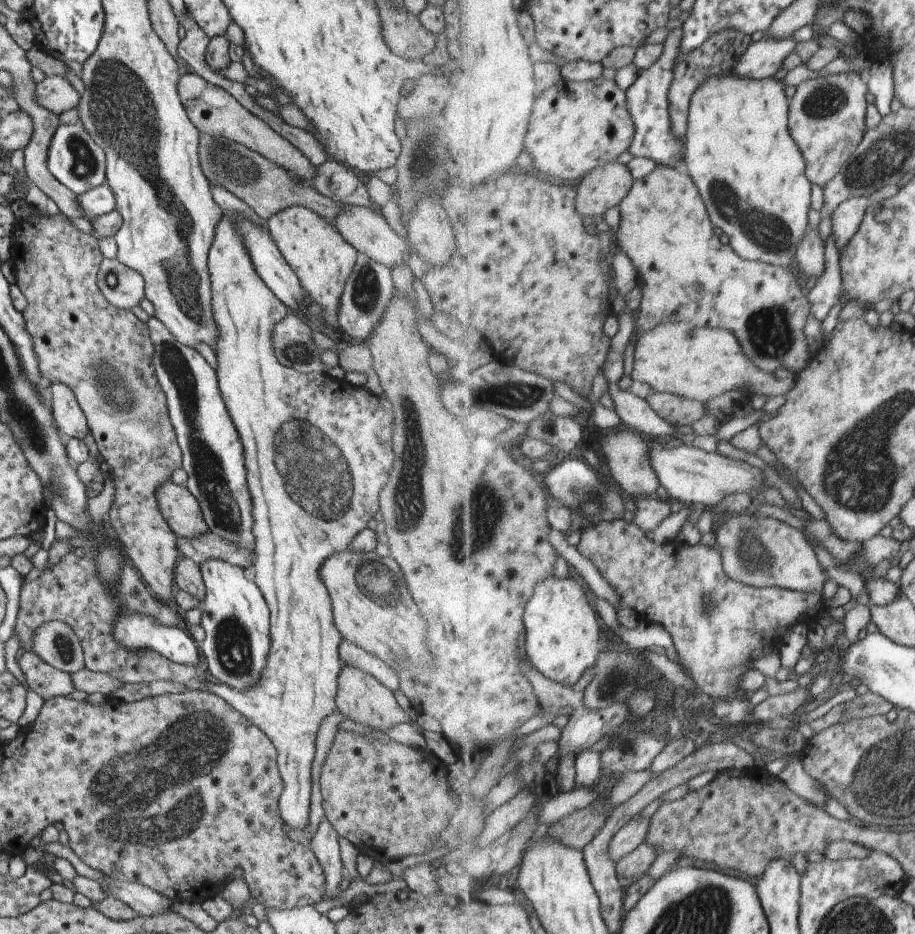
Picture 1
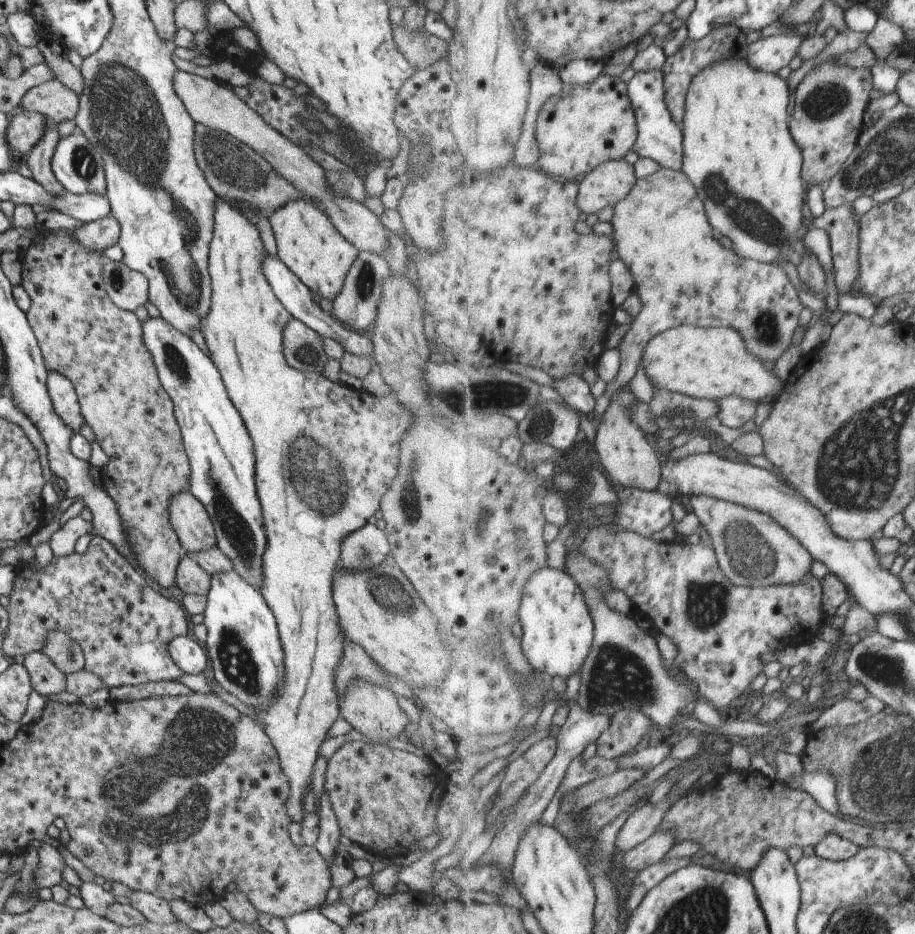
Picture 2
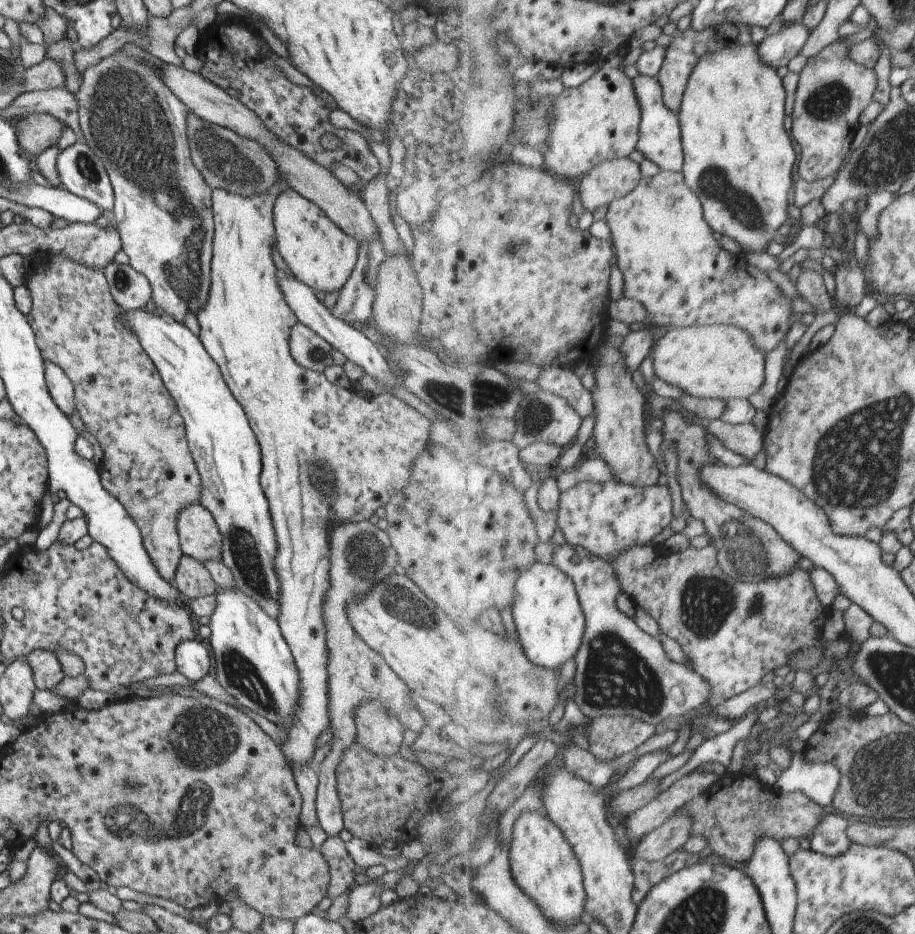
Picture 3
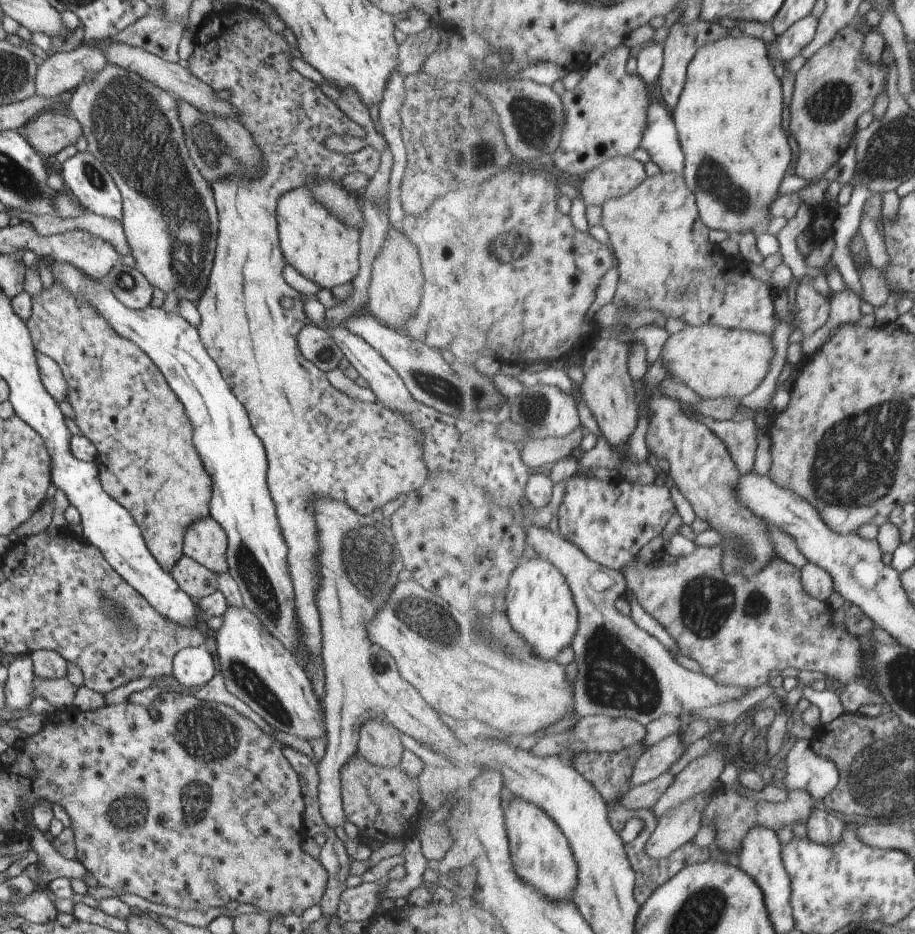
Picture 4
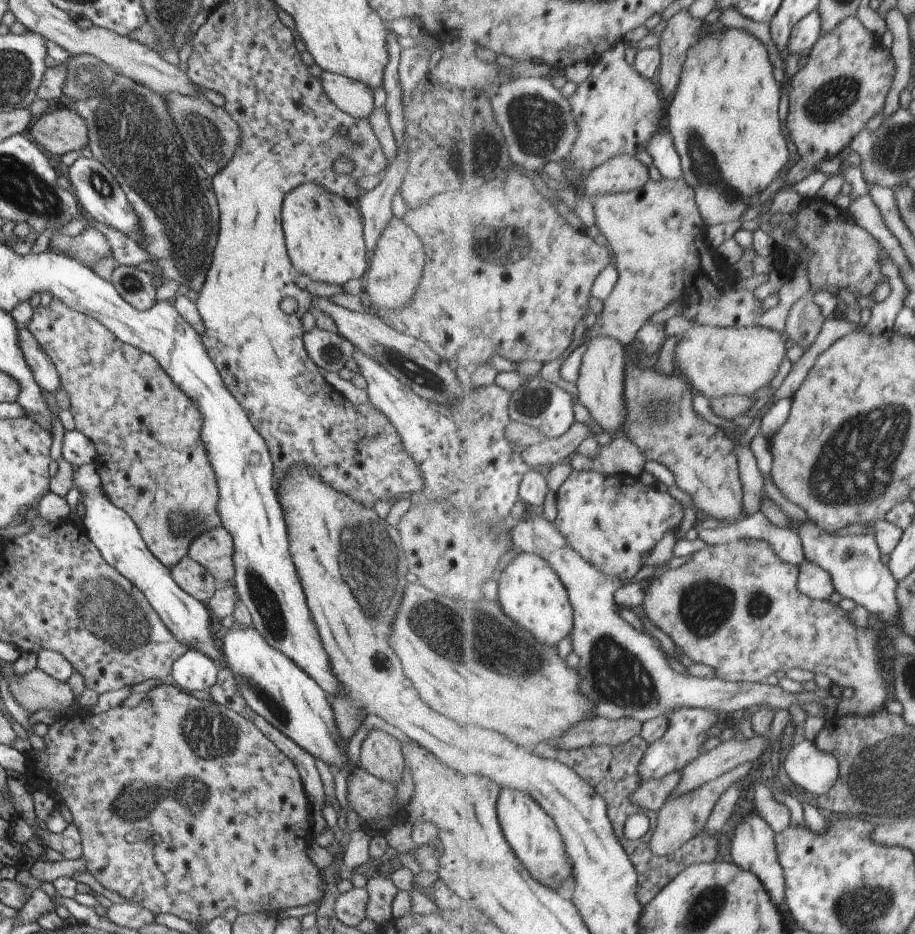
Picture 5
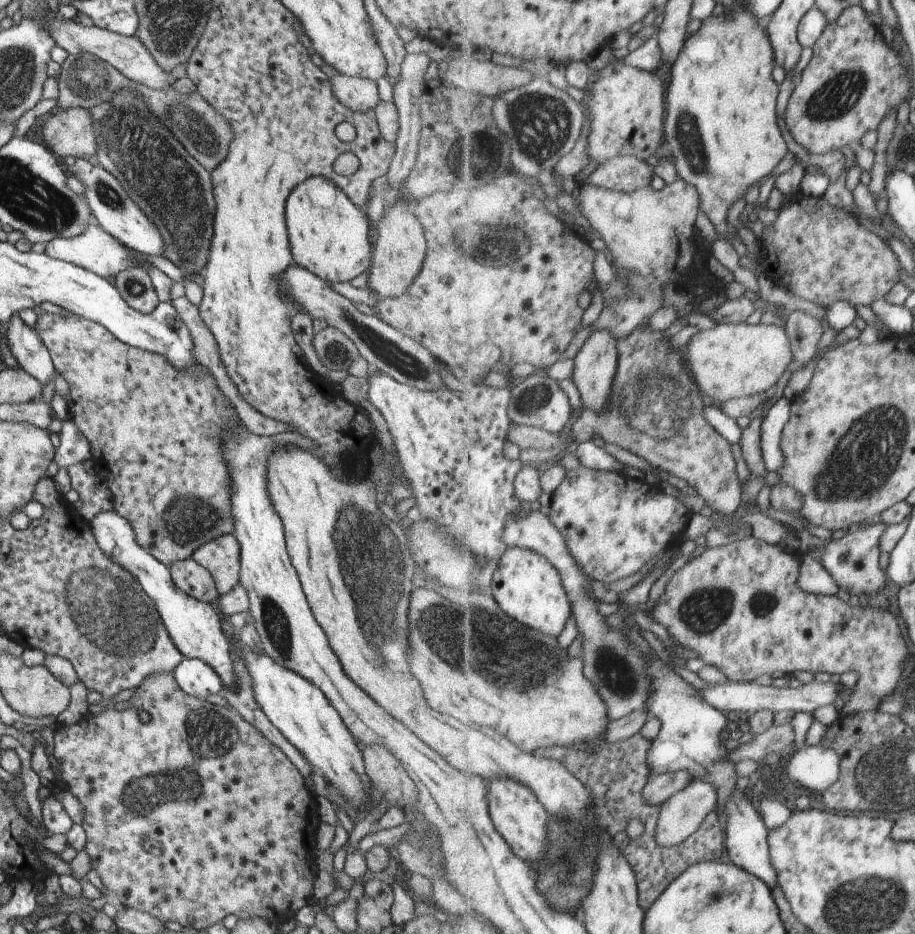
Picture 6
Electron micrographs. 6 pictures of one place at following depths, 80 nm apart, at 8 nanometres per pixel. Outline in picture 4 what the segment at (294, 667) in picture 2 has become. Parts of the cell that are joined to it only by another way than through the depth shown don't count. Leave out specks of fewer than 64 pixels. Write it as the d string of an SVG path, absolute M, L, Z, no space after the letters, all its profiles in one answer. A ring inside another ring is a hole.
M215 7L195 30L193 42L193 51L186 59L187 72L213 91L221 89L229 92L228 103L238 113L236 120L250 134L262 159L261 174L258 177L248 181L239 171L214 180L210 185L218 214L217 244L207 286L195 302L200 316L195 329L229 390L247 410L255 436L265 446L269 462L267 488L271 492L277 522L287 545L288 575L292 582L295 618L300 630L302 654L297 658L307 672L320 702L324 693L324 670L320 657L320 624L314 603L314 590L319 584L318 568L314 566L314 558L318 553L318 536L313 528L314 516L307 502L309 498L312 501L315 497L329 497L343 501L344 505L357 514L370 515L389 500L421 488L427 470L422 461L420 431L416 427L377 401L353 401L331 387L325 379L325 373L302 357L296 336L306 324L306 314L300 292L287 285L281 275L286 262L279 246L276 202L284 192L297 187L309 187L316 181L327 180L341 186L341 178L349 172L361 172L371 178L380 165L380 154L369 146L347 154L329 151L323 146L323 140L331 134L363 139L366 132L321 93L317 84L299 76L289 66L291 54L283 36L273 32L261 18L251 16L249 10ZM283 296L293 300L293 307L289 310L284 310L279 304Z

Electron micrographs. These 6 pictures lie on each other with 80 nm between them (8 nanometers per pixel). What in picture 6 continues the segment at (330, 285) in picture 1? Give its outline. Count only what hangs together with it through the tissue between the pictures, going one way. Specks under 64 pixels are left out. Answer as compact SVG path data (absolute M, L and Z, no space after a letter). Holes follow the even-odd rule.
M310 176L286 196L284 223L292 262L328 283L345 282L368 270L372 247L367 241L369 222L363 209L356 207L332 180Z

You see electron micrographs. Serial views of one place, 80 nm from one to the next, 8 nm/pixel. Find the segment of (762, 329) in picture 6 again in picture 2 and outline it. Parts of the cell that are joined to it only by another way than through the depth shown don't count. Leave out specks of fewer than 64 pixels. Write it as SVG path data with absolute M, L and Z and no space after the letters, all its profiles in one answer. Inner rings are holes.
M681 325L659 333L646 348L642 366L649 380L660 390L681 393L693 398L721 400L721 398L743 398L748 403L759 402L758 399L772 394L779 396L785 382L775 377L768 368L763 366L763 360L754 355L746 344L743 335L733 327L698 327Z

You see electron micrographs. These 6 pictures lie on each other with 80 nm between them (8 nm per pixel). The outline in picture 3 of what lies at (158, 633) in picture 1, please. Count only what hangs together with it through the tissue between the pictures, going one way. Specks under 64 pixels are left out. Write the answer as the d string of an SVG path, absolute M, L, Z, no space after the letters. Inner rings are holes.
M199 641L180 642L174 650L175 670L194 683L209 672L209 654Z

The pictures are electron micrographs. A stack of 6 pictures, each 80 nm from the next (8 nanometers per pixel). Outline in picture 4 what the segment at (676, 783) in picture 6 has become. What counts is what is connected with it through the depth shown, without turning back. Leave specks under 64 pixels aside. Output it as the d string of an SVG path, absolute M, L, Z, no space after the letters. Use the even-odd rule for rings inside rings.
M671 771L658 776L652 781L646 782L639 786L633 786L621 802L622 806L633 810L653 809L654 806L661 800L661 797L669 787L676 781L676 776Z

